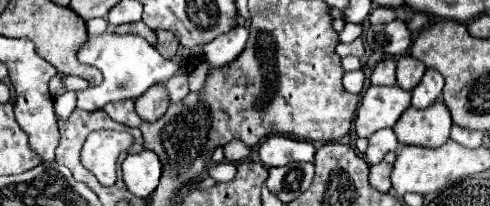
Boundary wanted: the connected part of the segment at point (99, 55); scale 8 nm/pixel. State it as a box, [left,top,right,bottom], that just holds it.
[76,30,184,110]

